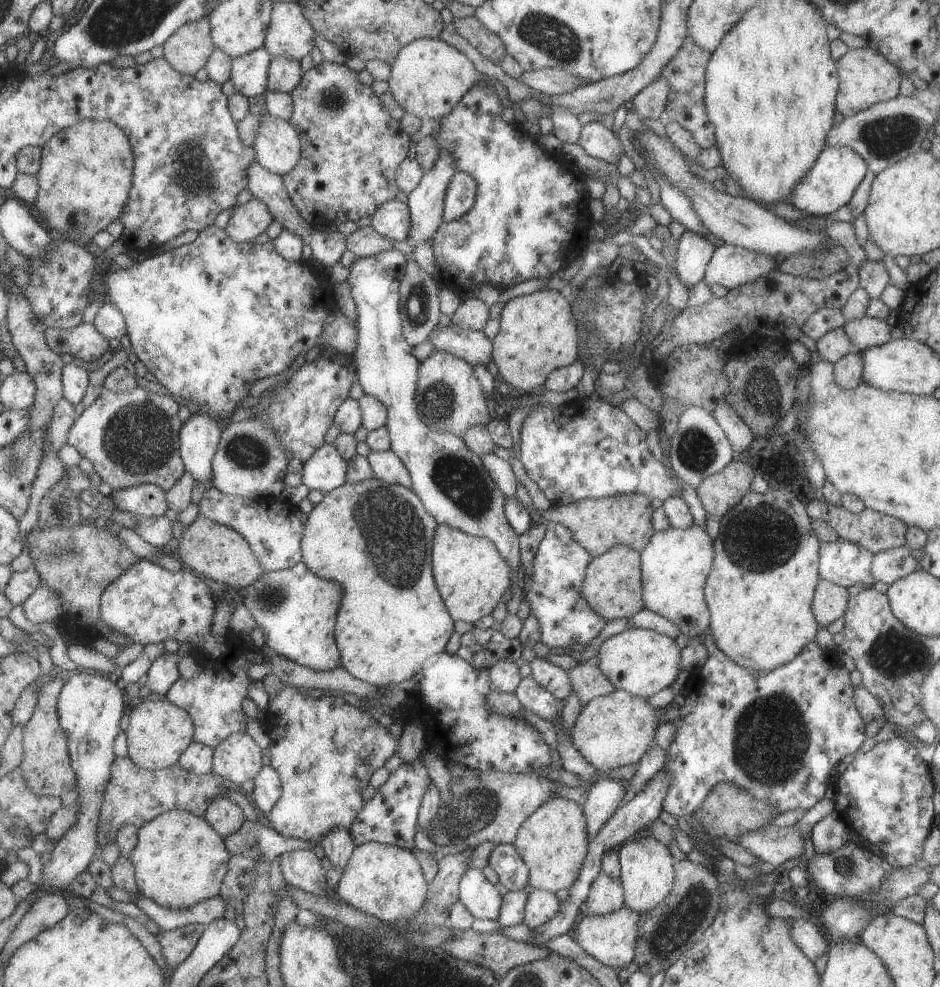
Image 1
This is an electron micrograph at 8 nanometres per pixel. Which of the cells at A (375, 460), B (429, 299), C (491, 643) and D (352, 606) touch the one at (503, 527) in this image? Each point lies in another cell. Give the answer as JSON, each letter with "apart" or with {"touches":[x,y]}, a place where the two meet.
{"A":{"touches":[402,465]},"B":{"touches":[398,305]},"C":"apart","D":{"touches":[423,506]}}

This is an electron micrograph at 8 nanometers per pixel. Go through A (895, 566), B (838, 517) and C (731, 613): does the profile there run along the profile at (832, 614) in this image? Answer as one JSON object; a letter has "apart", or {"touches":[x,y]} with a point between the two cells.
{"A":"apart","B":"apart","C":{"touches":[810,605]}}

